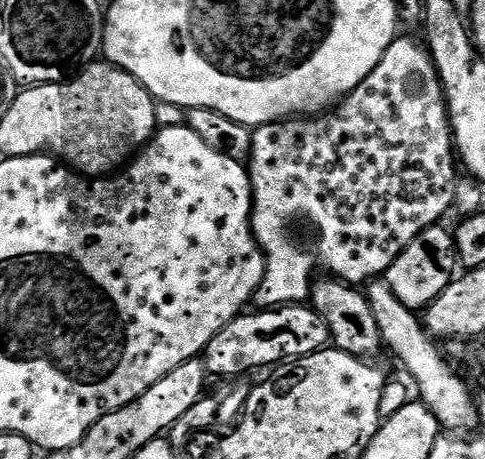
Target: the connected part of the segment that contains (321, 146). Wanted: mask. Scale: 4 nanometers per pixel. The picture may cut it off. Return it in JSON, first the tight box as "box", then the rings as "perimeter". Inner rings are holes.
{"box":[246,37,458,309],"perimeter":[[[397,37],[386,49],[382,61],[372,70],[353,91],[345,95],[331,109],[311,117],[293,117],[278,123],[267,123],[252,131],[252,153],[246,170],[252,177],[252,232],[256,235],[256,244],[264,252],[264,276],[262,285],[256,290],[255,306],[260,309],[275,309],[285,305],[300,305],[309,298],[315,267],[325,267],[325,272],[335,278],[353,285],[364,285],[383,276],[394,265],[394,261],[427,227],[437,226],[440,219],[449,210],[453,210],[454,189],[458,178],[458,159],[454,154],[452,123],[448,120],[448,104],[444,101],[444,89],[440,84],[440,75],[436,64],[423,42]],[[307,227],[316,227],[316,239],[308,239]]]}

